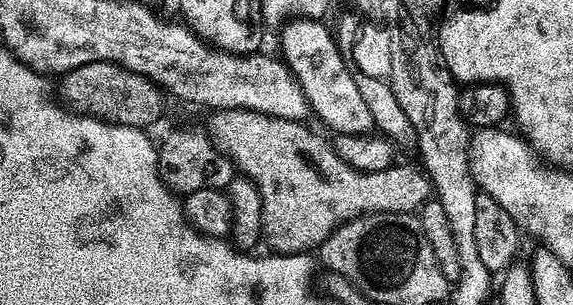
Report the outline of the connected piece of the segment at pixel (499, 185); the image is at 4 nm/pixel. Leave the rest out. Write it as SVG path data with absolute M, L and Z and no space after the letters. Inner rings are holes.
M482 127L469 138L469 172L477 188L492 195L496 203L526 201L526 197L530 197L530 181L534 181L536 157L521 136L513 137L504 130L502 127Z

